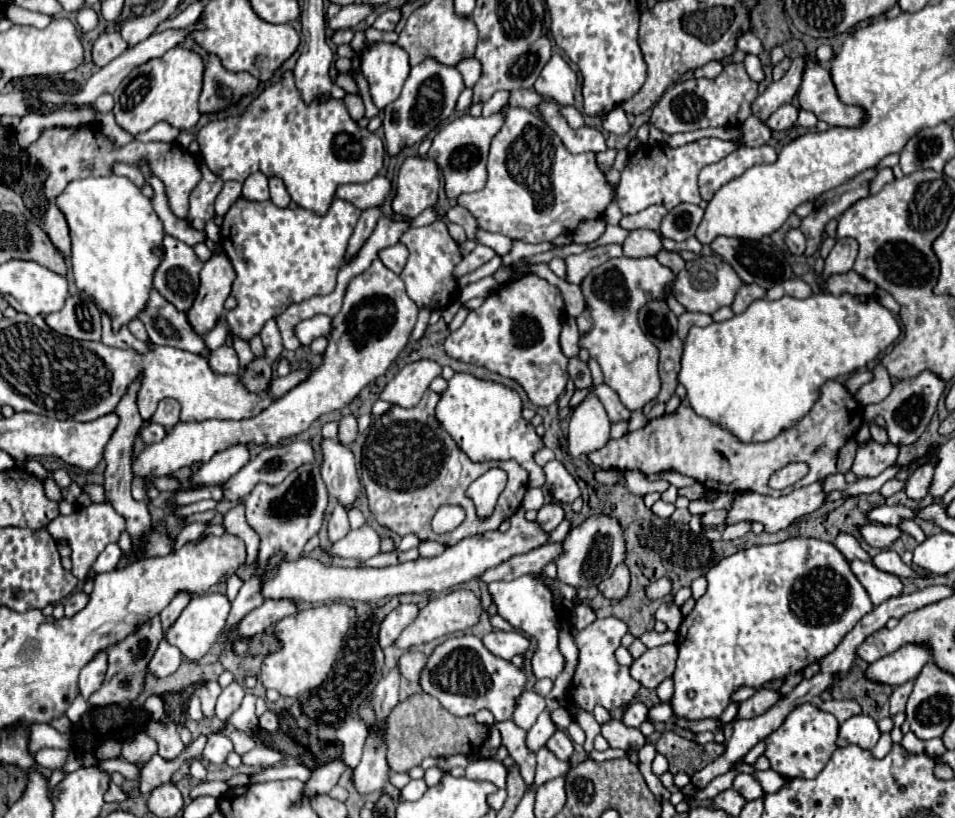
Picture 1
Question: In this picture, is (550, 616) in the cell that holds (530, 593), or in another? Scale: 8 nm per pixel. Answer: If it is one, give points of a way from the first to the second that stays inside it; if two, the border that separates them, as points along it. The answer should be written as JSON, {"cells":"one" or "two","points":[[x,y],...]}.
{"cells":"one","points":[[541,605]]}

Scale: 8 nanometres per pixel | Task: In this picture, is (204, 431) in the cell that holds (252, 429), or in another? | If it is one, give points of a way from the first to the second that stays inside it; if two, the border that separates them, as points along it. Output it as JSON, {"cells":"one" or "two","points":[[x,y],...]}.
{"cells":"one","points":[[228,430]]}

